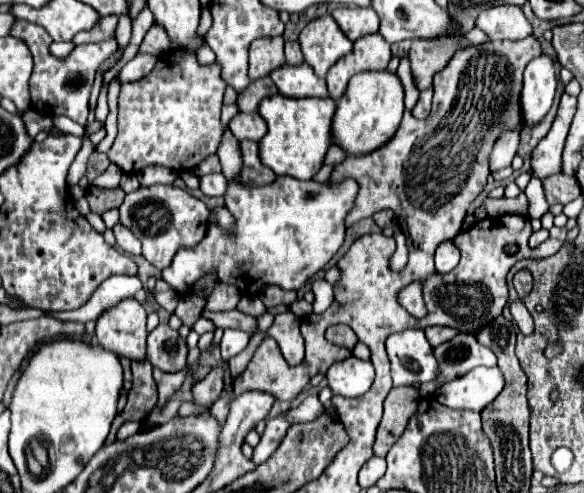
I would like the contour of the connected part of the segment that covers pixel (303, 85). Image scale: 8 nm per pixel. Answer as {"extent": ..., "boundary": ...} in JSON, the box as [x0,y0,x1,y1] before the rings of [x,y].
{"extent":[271,64,327,98],"boundary":[[[309,64],[299,66],[281,66],[271,72],[271,78],[275,86],[279,88],[279,94],[285,94],[289,98],[327,98],[327,84],[323,78],[319,78]]]}

